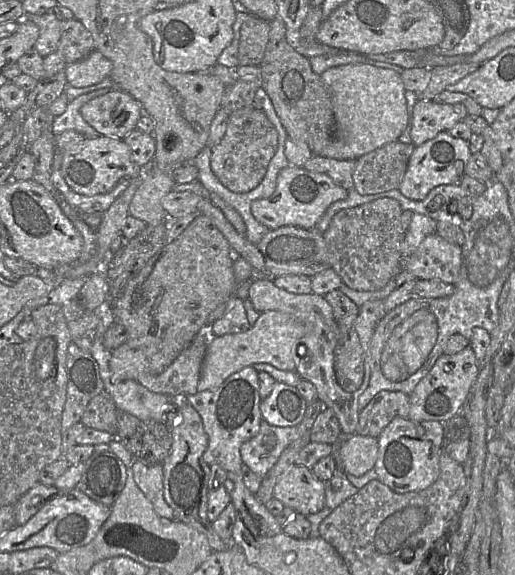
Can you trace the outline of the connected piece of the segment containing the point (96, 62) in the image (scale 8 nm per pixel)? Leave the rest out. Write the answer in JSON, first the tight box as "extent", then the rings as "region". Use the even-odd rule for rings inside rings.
{"extent":[65,49,113,87],"region":[[[97,49],[88,56],[65,68],[66,79],[73,87],[88,87],[110,77],[113,63]]]}

